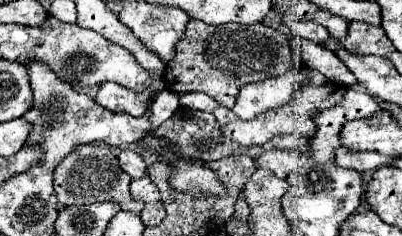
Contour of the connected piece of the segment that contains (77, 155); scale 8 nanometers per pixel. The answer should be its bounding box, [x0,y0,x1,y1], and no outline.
[54,145,142,211]

